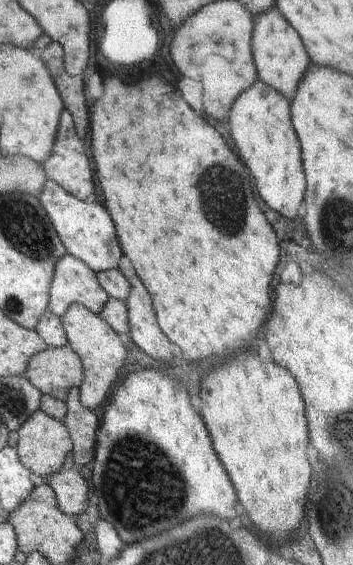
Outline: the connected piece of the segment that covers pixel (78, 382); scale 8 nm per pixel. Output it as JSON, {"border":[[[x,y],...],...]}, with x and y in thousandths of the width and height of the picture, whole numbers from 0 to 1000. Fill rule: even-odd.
{"border":[[[204,611],[139,612],[133,619],[88,635],[74,664],[110,685],[125,699],[193,706],[201,690],[227,687],[241,673],[235,635]]]}

